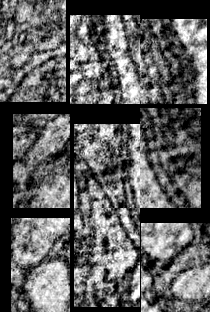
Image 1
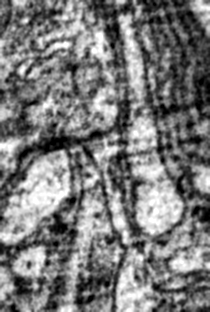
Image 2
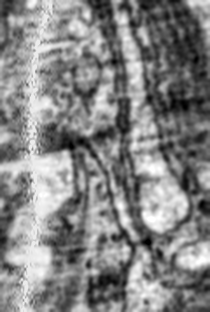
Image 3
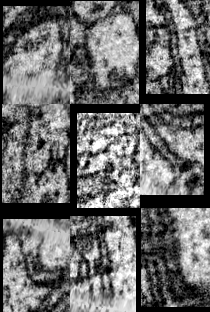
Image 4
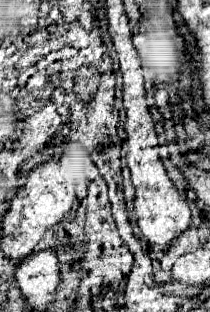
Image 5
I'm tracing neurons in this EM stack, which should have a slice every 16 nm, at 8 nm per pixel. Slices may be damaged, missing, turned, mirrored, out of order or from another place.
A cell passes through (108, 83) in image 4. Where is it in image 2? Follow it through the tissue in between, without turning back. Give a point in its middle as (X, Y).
(29, 267)

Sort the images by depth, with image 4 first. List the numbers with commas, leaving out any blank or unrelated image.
4, 1, 5, 3, 2

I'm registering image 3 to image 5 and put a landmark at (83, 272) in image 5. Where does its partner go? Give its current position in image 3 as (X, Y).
(83, 263)

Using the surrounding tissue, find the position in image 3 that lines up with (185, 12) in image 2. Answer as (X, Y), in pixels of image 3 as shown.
(182, 7)

